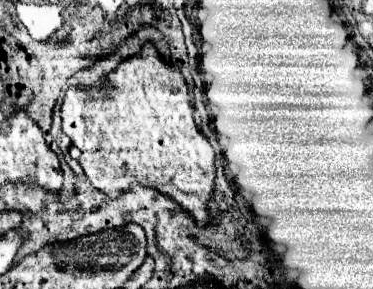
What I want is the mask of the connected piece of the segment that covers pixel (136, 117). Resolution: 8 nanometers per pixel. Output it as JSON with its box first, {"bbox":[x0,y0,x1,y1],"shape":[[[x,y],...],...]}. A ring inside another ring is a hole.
{"bbox":[61,41,215,225],"shape":[[[147,41],[139,53],[123,59],[117,69],[107,73],[101,81],[101,89],[67,89],[61,105],[61,119],[63,133],[69,135],[73,145],[81,151],[79,163],[85,169],[85,175],[99,191],[117,197],[135,181],[147,183],[181,203],[185,211],[193,213],[199,225],[207,223],[207,201],[215,179],[215,151],[195,125],[193,105],[183,75],[173,63],[167,63],[159,55],[153,41]]]}

